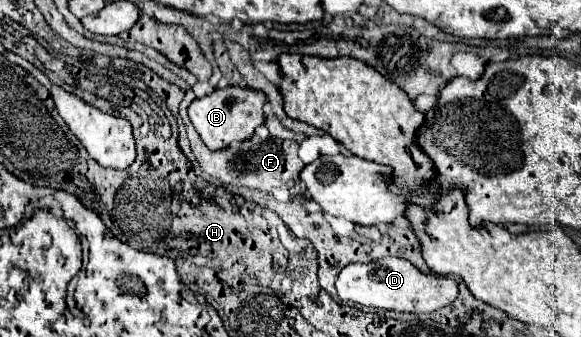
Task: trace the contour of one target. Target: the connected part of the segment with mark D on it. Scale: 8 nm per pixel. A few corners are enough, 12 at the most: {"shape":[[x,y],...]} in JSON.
{"shape":[[404,258],[350,264],[338,298],[398,312],[434,312],[458,296],[454,278]]}

